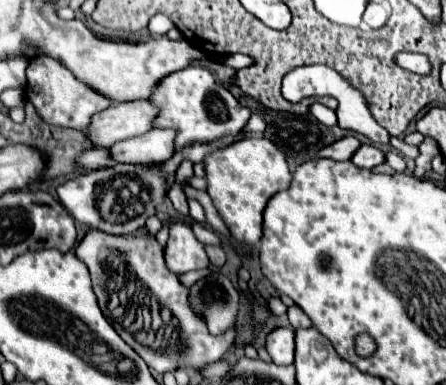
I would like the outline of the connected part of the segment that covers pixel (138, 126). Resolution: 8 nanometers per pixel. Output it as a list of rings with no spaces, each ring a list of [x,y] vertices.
[[[133,100],[123,104],[111,104],[91,118],[91,126],[85,130],[87,142],[95,148],[109,148],[111,144],[145,134],[151,130],[151,120],[157,110],[147,100]]]

